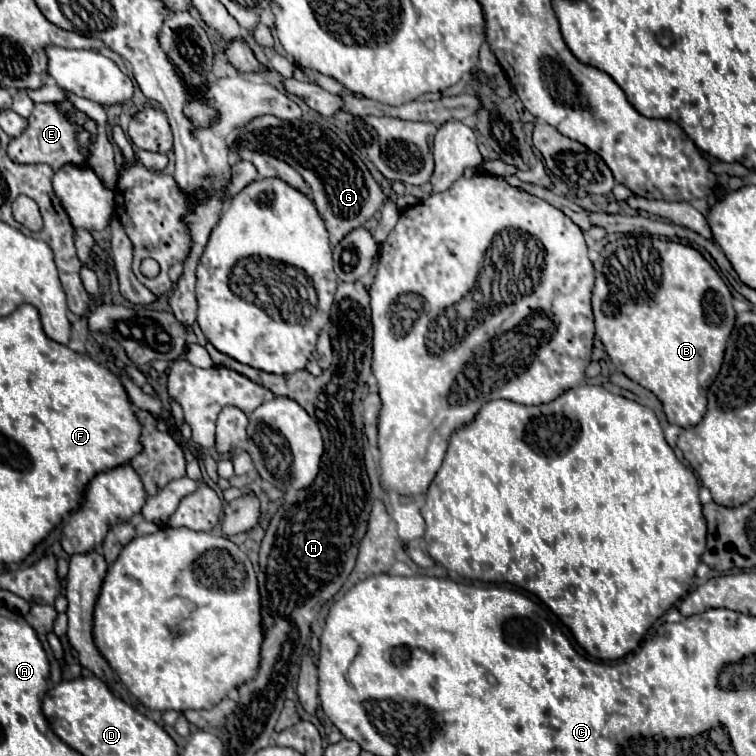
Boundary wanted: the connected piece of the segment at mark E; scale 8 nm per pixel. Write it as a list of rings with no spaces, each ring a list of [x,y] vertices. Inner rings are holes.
[[[36,104],[32,114],[28,116],[28,126],[26,130],[12,138],[8,144],[8,156],[14,162],[20,164],[36,164],[36,162],[46,162],[54,170],[62,168],[64,164],[88,164],[92,156],[92,144],[90,144],[90,132],[76,124],[68,112],[60,110],[58,104]]]

